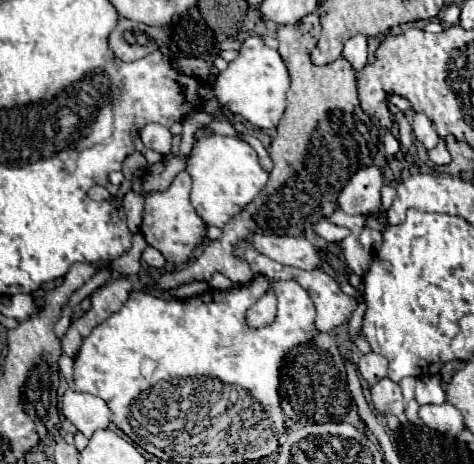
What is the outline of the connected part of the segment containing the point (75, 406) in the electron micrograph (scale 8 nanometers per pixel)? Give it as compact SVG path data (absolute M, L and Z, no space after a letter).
M67 390L63 396L63 408L67 420L71 420L79 432L85 434L85 438L91 438L95 430L107 428L111 422L111 410L107 404L91 394L81 394L75 390Z

